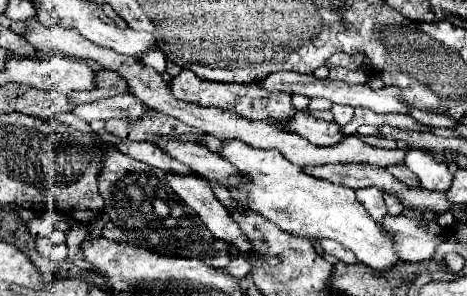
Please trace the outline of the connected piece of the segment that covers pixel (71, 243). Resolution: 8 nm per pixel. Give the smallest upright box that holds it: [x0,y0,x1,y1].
[68,225,94,271]

